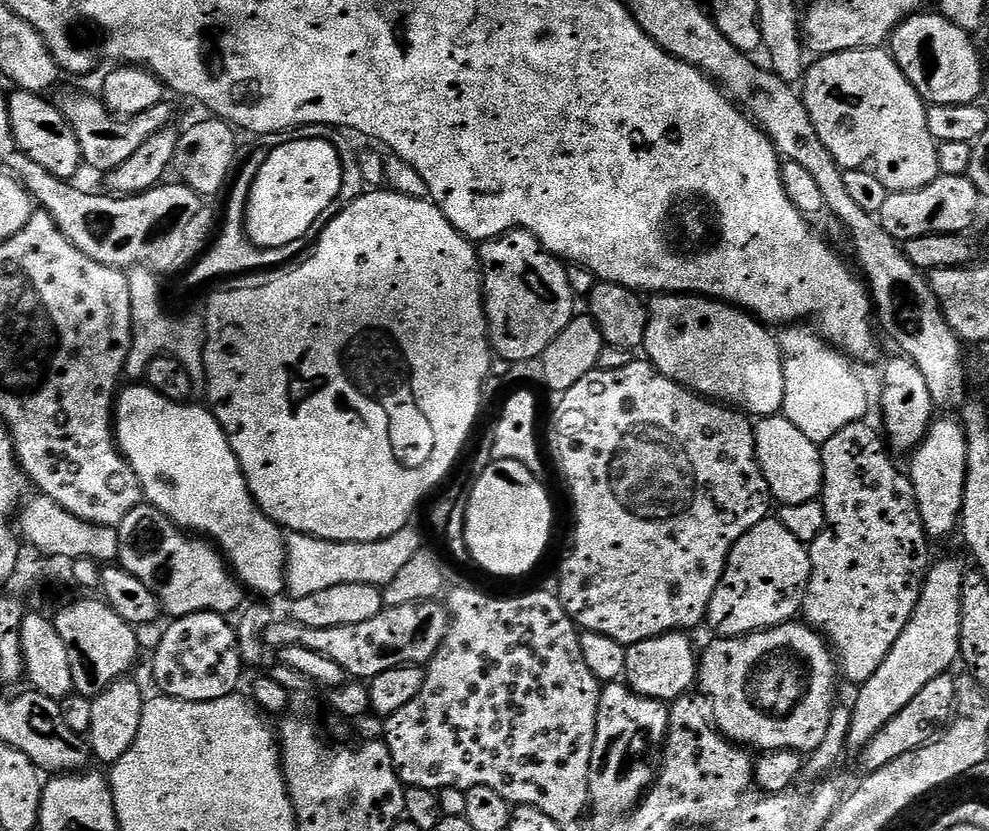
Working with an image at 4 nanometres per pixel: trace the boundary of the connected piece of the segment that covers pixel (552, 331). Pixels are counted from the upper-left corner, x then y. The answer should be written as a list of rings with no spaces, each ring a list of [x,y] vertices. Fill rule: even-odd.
[[[523,230],[504,232],[492,240],[483,241],[479,245],[478,255],[484,281],[484,311],[488,318],[488,335],[495,355],[511,362],[535,361],[544,355],[546,346],[550,346],[550,342],[554,342],[554,338],[558,338],[558,334],[566,330],[577,311],[577,301],[572,294],[565,261],[547,252],[538,238]]]

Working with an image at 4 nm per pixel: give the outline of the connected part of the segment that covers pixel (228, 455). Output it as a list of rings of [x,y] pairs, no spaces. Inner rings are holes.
[[[136,382],[131,386],[125,387],[116,397],[114,405],[114,435],[116,438],[116,447],[119,448],[124,460],[134,470],[134,474],[140,483],[140,490],[143,499],[151,507],[156,508],[177,528],[189,533],[200,534],[196,532],[208,532],[207,539],[222,553],[225,561],[230,565],[231,571],[237,580],[243,585],[249,593],[257,592],[260,596],[276,596],[279,592],[283,593],[286,588],[284,579],[284,561],[286,559],[286,536],[283,531],[264,513],[256,504],[256,499],[252,496],[252,491],[248,488],[248,483],[244,477],[242,466],[234,454],[234,450],[228,441],[228,435],[222,430],[222,426],[216,420],[215,414],[207,407],[199,408],[196,402],[185,402],[178,404],[173,400],[167,400],[162,394],[158,394],[152,388],[145,386],[143,383]]]

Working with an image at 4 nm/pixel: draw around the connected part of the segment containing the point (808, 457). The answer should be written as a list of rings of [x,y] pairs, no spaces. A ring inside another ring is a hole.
[[[782,414],[763,417],[755,425],[756,460],[760,463],[762,474],[768,483],[769,493],[780,499],[781,505],[801,504],[817,499],[824,486],[824,467],[820,457],[820,448],[794,422]]]

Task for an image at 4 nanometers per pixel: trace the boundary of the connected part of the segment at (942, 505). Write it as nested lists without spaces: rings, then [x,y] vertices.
[[[933,419],[931,428],[924,436],[920,447],[911,453],[912,472],[910,479],[918,502],[924,531],[933,541],[957,531],[958,517],[964,505],[966,490],[966,434],[959,419]]]

